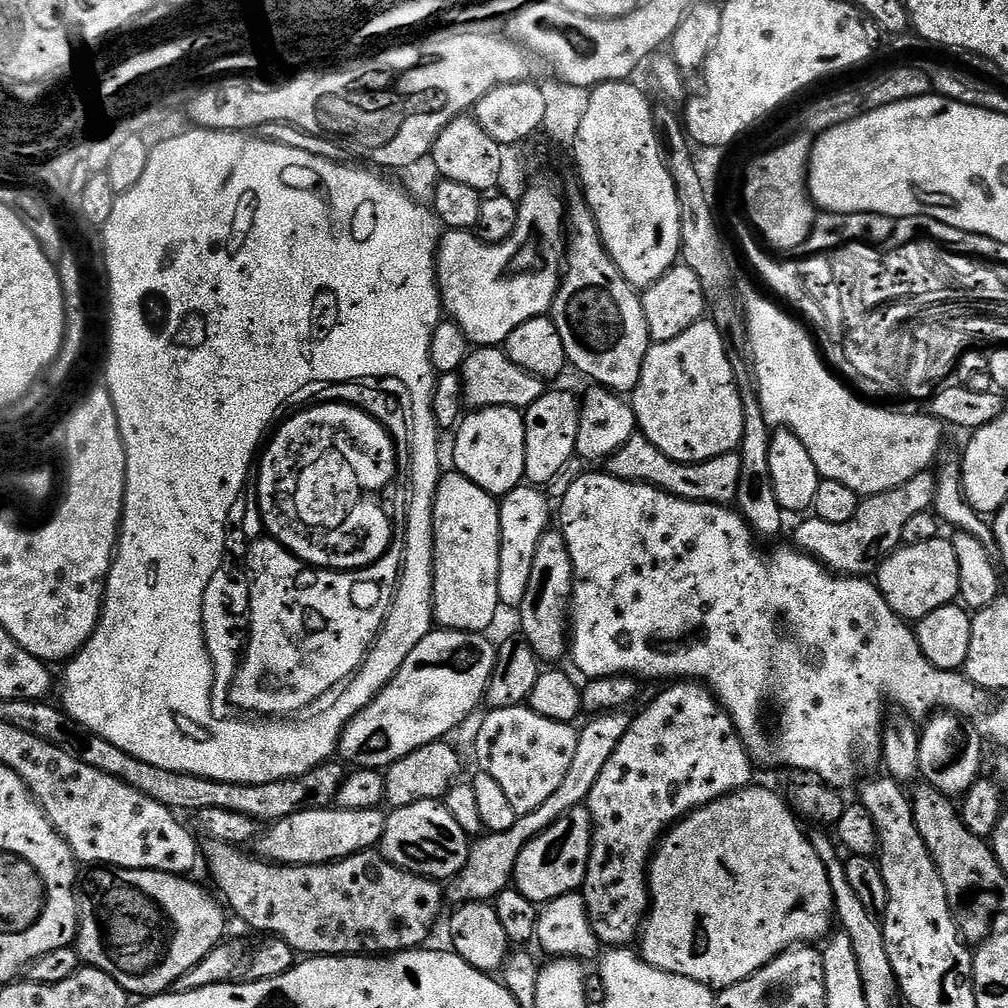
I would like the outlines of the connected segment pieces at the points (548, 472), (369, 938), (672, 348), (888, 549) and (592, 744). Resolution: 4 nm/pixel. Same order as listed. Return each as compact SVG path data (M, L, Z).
M545 390L538 402L523 409L526 426L526 466L524 480L532 486L546 486L566 465L573 463L578 438L580 402L568 392Z
M205 839L202 848L206 850L208 868L212 871L212 880L220 887L219 895L228 899L227 907L236 911L236 916L240 920L245 920L256 932L268 932L269 937L285 940L297 954L305 957L313 956L379 956L381 954L395 954L397 952L411 952L423 945L424 940L432 932L432 927L436 924L436 919L440 916L440 902L444 900L442 888L437 881L428 880L425 876L416 876L413 872L402 870L394 866L389 860L384 859L379 851L369 850L359 852L353 856L347 856L345 860L336 860L333 864L274 864L266 860L257 858L255 855L247 856L243 847L217 840Z
M711 319L698 321L686 334L678 334L670 342L653 343L644 355L638 386L630 393L630 403L636 415L636 427L662 454L680 464L700 464L739 449L744 433L742 398L736 385L736 375L724 345L724 335Z
M931 471L923 472L894 490L863 497L850 522L822 522L815 518L802 521L796 528L795 547L837 574L871 577L880 563L901 547L902 526L906 526L906 521L932 508L935 493L935 475Z
M617 710L593 715L589 719L592 721L585 728L579 729L578 747L574 749L574 759L570 762L570 770L566 770L562 786L558 786L558 790L554 790L554 794L550 794L550 798L546 798L546 802L542 802L538 810L530 810L530 814L517 816L510 830L488 832L469 847L462 870L446 884L446 896L448 900L453 900L453 905L495 901L496 895L513 883L518 854L522 854L525 846L535 836L554 826L554 822L561 820L570 810L581 807L587 801L590 790L594 790L594 782L598 782L598 774L602 774L606 762L610 762L610 754L618 750L618 742L622 742L626 730L632 724L633 717L626 713L628 712Z

